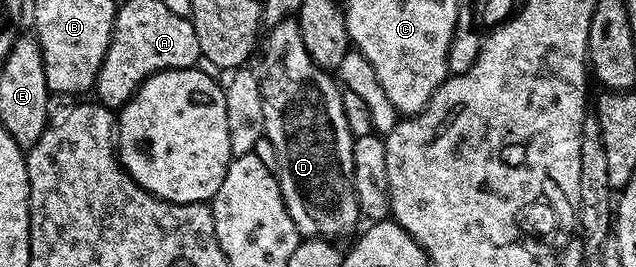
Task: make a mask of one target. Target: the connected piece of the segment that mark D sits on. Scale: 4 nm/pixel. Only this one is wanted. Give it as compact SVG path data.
M294 18L282 19L281 22L274 24L270 28L270 31L271 33L268 37L266 34L261 47L261 55L263 51L263 71L260 70L258 72L258 79L261 97L264 99L264 136L269 141L273 141L273 149L277 149L277 161L279 162L277 178L279 188L283 194L283 200L285 201L285 209L289 209L289 217L293 217L293 225L299 230L300 236L308 239L329 239L332 241L339 241L342 235L352 234L351 236L354 236L356 234L355 226L361 223L359 202L357 201L357 193L353 185L353 145L356 138L351 134L349 121L345 117L343 91L332 72L324 71L323 68L315 64L313 57L309 53L309 49L305 49L305 41L301 41L301 29Z

